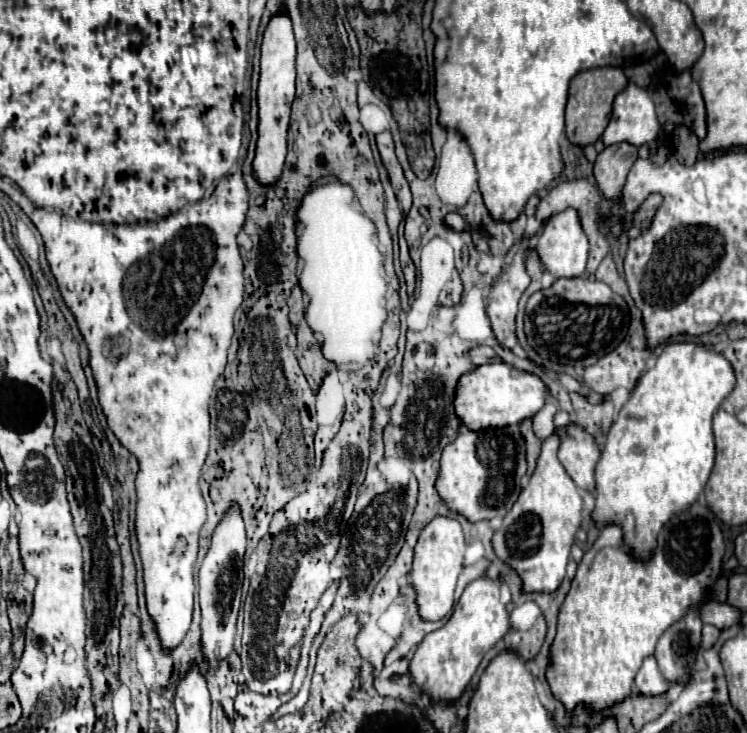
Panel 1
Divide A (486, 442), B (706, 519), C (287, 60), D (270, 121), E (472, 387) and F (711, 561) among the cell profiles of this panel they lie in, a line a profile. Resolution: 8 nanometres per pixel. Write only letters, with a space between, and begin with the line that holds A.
A
B F
C D
E

